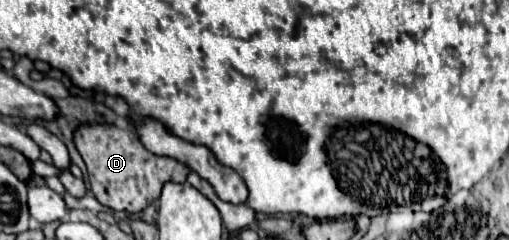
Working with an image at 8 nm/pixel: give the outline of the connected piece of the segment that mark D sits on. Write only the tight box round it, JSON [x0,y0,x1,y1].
[75,124,189,214]

